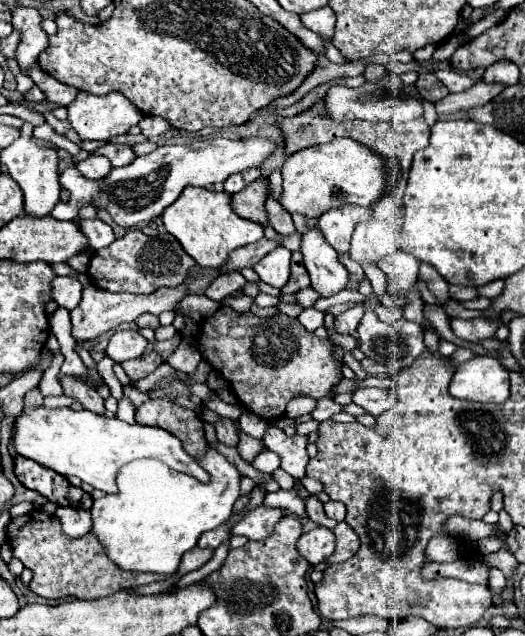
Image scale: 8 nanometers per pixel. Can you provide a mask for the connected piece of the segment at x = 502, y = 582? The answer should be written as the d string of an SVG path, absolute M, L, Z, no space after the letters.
M490 568L490 584L488 584L488 588L490 588L496 596L500 596L502 590L506 588L506 578L504 578L504 574L502 574L498 568Z

